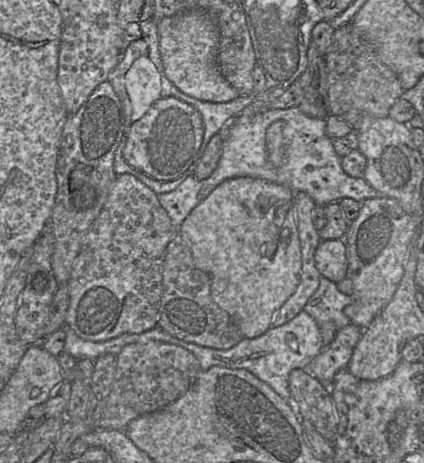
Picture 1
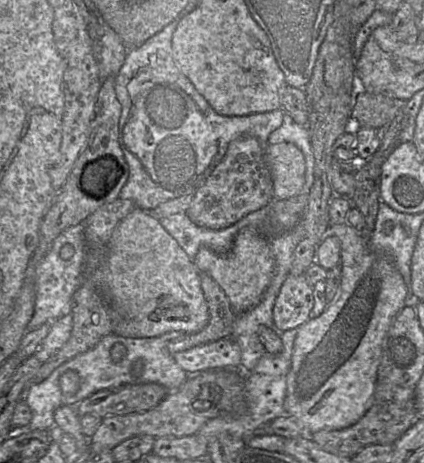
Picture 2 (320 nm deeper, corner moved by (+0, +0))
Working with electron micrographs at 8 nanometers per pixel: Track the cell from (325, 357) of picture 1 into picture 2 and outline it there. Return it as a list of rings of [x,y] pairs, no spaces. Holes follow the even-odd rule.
[[[298,329],[284,331],[281,334],[284,348],[279,354],[264,354],[258,364],[246,377],[247,410],[240,415],[220,414],[208,421],[196,434],[213,439],[222,434],[229,434],[243,439],[249,439],[263,434],[265,427],[275,418],[284,416],[284,400],[287,393],[287,375],[292,366],[292,355]]]

